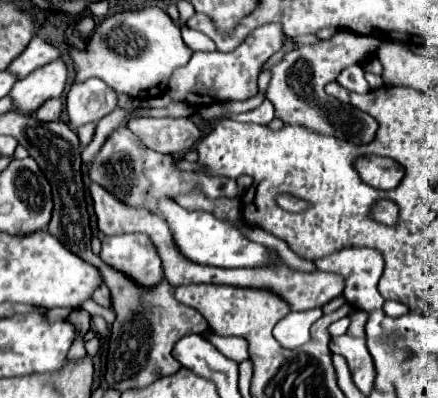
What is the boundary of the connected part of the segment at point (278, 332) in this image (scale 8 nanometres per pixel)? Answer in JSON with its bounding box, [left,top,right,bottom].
[273,308,321,348]

